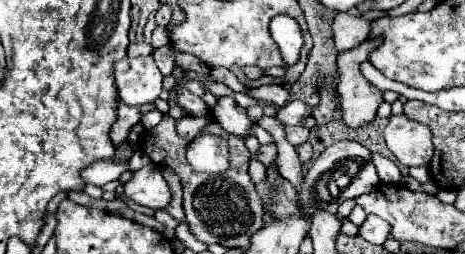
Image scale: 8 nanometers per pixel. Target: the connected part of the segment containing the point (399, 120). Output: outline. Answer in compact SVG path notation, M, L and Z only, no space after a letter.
M405 114L391 116L385 128L385 142L403 166L427 166L433 156L431 130L425 124L409 120Z

